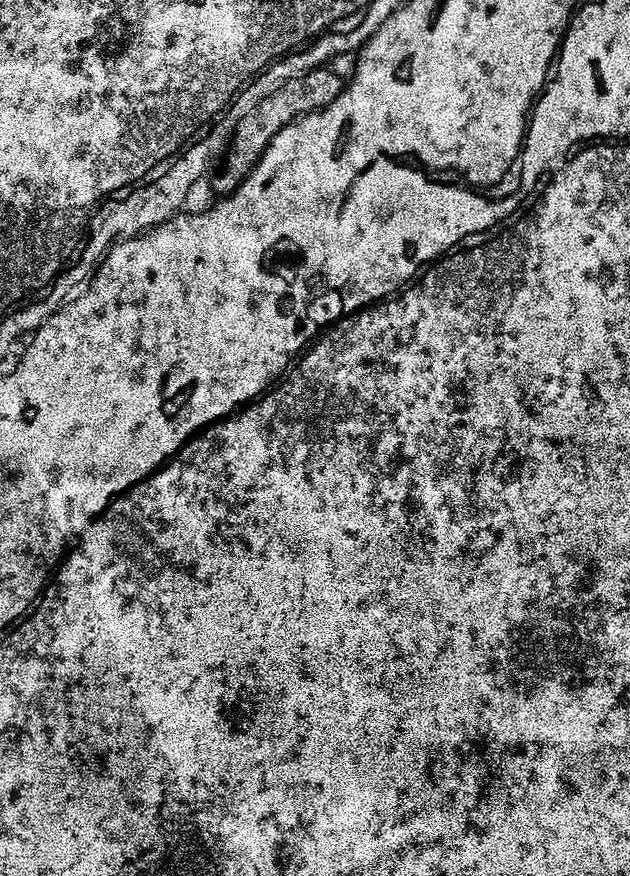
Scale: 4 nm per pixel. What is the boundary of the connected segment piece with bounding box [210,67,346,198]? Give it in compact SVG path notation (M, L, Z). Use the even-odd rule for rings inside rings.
M319 67L315 71L305 73L299 79L290 80L264 99L254 112L241 119L236 127L230 154L219 161L218 167L210 176L217 197L227 198L234 195L248 181L250 174L266 154L270 142L274 142L274 138L279 132L286 130L286 126L295 124L297 120L301 120L311 112L321 112L323 108L329 108L341 96L346 87L346 80L343 80L338 73L328 70L330 69Z

